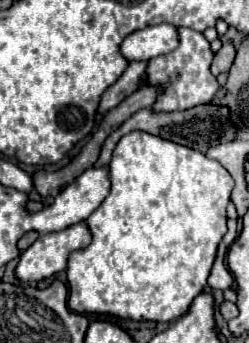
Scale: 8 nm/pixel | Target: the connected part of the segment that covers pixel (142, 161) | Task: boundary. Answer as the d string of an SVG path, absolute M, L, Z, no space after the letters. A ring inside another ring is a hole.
M133 131L129 135L125 135L111 157L109 163L109 181L111 181L111 191L105 197L105 201L87 217L87 225L91 229L93 241L89 247L73 251L69 255L67 261L67 283L69 283L69 293L71 293L71 309L75 313L81 315L113 315L119 319L133 319L133 321L157 321L157 323L169 323L179 319L181 315L185 315L191 307L191 301L203 291L203 287L207 285L207 277L211 271L211 265L215 261L215 253L217 253L217 245L223 239L223 233L227 231L227 217L225 217L225 207L229 203L229 195L233 189L233 177L229 175L229 171L217 163L215 159L205 157L203 153L195 151L195 149L187 149L183 145L175 145L173 141L149 135L149 133L141 133L141 131Z

